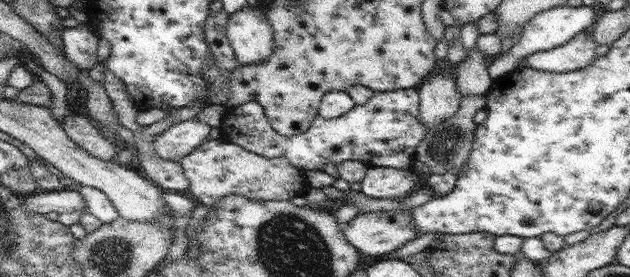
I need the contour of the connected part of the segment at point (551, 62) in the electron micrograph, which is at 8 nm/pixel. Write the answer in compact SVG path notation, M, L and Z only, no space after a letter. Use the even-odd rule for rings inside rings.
M590 30L576 34L572 40L566 44L544 50L544 52L534 52L526 60L526 68L542 70L542 72L576 72L580 68L586 68L592 64L596 58L598 44L592 40Z

